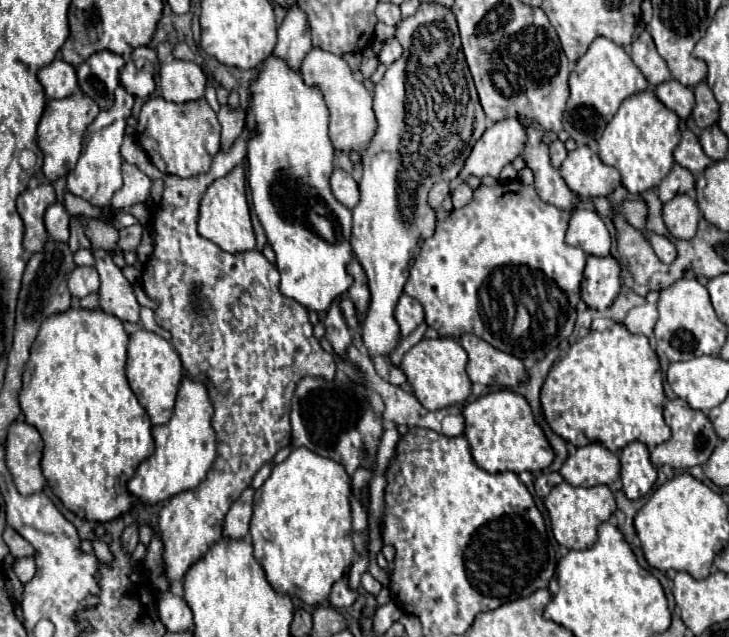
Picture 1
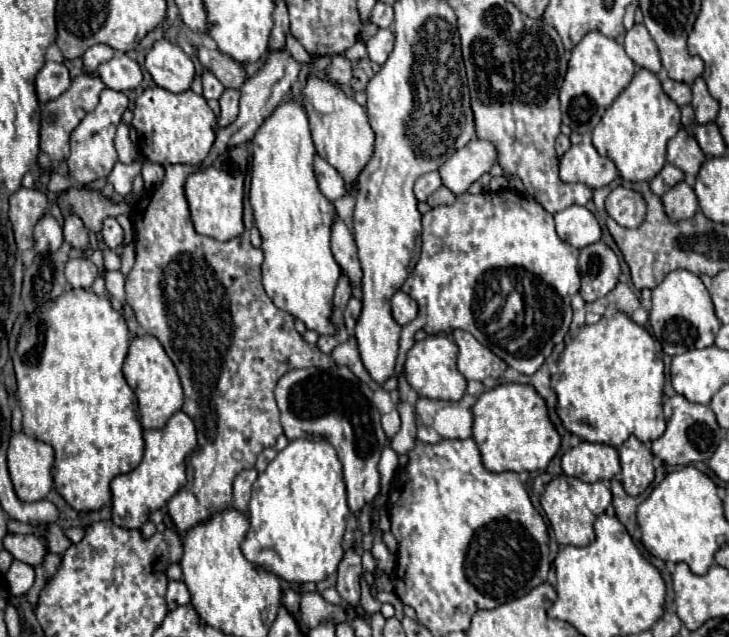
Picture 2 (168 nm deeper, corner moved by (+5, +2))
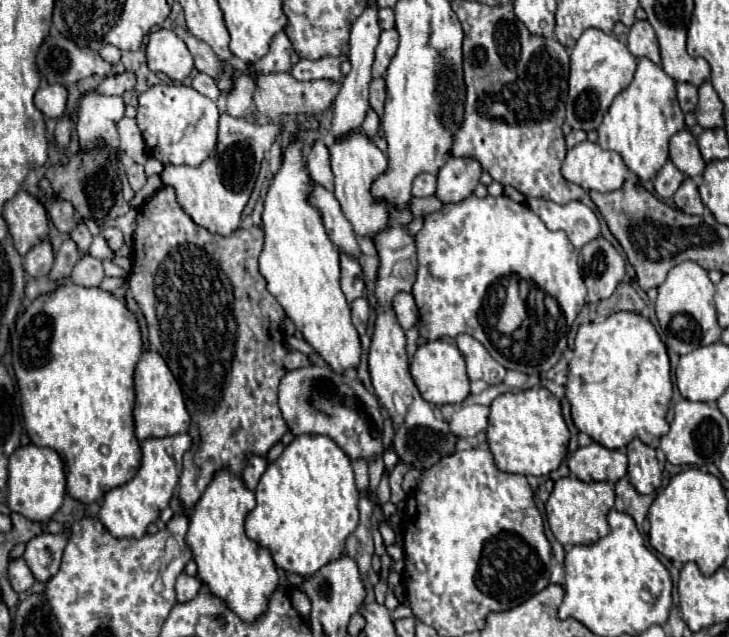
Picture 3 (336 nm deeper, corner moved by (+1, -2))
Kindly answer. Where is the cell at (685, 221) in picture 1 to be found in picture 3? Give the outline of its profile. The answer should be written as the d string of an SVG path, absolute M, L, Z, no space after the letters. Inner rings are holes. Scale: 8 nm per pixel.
M686 179L680 189L674 193L674 205L688 213L688 215L702 215L704 211L704 203L700 199L700 193L698 193L698 187L692 179Z

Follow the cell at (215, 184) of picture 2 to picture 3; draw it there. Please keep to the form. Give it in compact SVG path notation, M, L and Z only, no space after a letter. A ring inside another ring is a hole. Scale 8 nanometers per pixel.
M220 113L218 149L198 167L166 165L162 171L162 181L164 185L176 189L178 203L196 225L216 235L232 235L236 229L240 229L240 215L250 199L266 147L272 147L278 133L278 125L246 123L244 117L234 119L228 113Z

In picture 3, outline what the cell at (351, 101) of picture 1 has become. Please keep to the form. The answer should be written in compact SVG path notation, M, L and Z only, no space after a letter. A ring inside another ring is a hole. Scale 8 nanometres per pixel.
M352 129L346 135L336 137L328 145L328 151L330 151L330 161L332 161L332 173L336 179L334 195L342 207L344 217L352 223L356 235L374 237L388 223L388 207L384 203L374 203L370 195L370 185L388 167L386 155L370 141L370 137L362 129Z

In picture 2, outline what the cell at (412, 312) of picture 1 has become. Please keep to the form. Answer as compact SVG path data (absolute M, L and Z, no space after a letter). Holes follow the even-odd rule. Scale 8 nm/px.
M396 291L392 297L392 317L396 319L398 325L406 325L416 319L418 305L414 303L412 297L408 297L404 291Z

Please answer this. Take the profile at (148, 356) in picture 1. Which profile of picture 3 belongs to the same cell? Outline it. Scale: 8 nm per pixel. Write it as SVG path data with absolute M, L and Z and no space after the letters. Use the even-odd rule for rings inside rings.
M156 351L142 353L134 371L134 389L136 389L134 423L136 423L136 437L140 441L150 437L170 437L188 431L190 415L186 411L180 385L174 379L172 371L168 369L166 361Z

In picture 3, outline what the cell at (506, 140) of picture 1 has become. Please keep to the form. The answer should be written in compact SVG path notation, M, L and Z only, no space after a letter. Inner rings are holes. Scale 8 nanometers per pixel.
M450 157L438 173L438 199L444 203L458 203L474 193L480 183L482 165L472 157Z

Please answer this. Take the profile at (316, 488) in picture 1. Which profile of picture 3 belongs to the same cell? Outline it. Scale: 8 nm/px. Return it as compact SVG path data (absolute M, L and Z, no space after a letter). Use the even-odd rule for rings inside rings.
M298 435L284 453L268 465L256 487L256 507L246 517L246 535L266 547L274 563L302 577L318 573L330 561L342 557L346 537L358 527L358 491L352 463L328 435Z

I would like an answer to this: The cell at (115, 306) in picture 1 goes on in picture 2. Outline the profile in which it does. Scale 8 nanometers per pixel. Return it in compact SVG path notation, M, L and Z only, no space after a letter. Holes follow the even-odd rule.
M70 215L64 221L64 241L68 241L72 247L78 249L88 247L88 229L84 227L82 219L78 219L76 215Z

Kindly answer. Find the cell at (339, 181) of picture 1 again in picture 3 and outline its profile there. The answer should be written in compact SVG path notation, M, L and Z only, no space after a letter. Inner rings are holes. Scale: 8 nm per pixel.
M322 141L312 145L312 149L306 157L306 165L308 165L308 173L314 183L322 185L328 191L334 191L334 175L330 171L330 155Z

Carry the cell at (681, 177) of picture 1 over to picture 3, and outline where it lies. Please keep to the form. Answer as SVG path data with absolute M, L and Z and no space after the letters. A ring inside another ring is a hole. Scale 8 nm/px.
M666 161L662 171L658 171L658 175L654 177L654 189L660 197L670 199L682 181L684 181L684 175L674 167L672 161Z

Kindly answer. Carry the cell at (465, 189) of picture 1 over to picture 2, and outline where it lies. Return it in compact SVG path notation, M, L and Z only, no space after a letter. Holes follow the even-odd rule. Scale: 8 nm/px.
M440 187L438 191L434 191L434 195L430 195L430 199L426 203L430 207L438 207L438 205L450 205L450 203L454 203L454 199L456 199L456 195L450 189Z

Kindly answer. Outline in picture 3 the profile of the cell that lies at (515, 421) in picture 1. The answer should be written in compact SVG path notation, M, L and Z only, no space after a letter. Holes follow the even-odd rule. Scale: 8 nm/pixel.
M544 387L498 395L490 405L486 443L500 471L520 475L548 475L556 471L568 451L568 427L562 417L560 401Z

